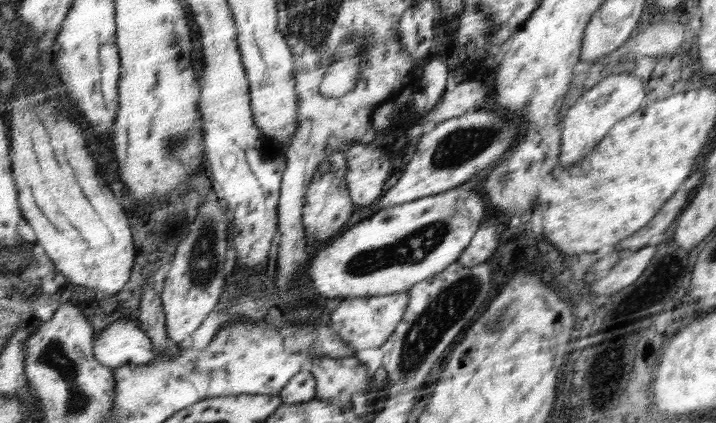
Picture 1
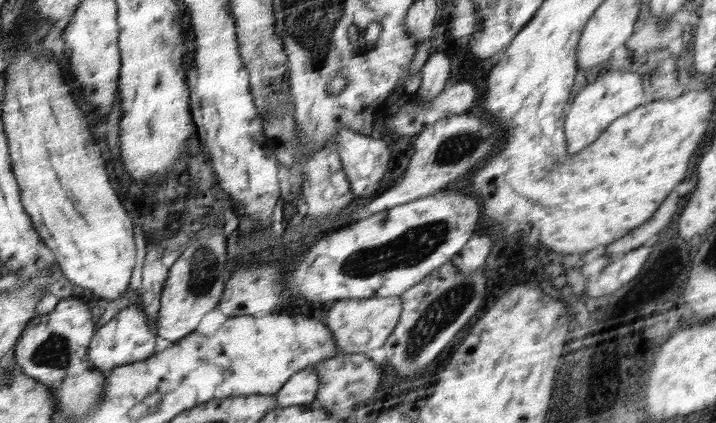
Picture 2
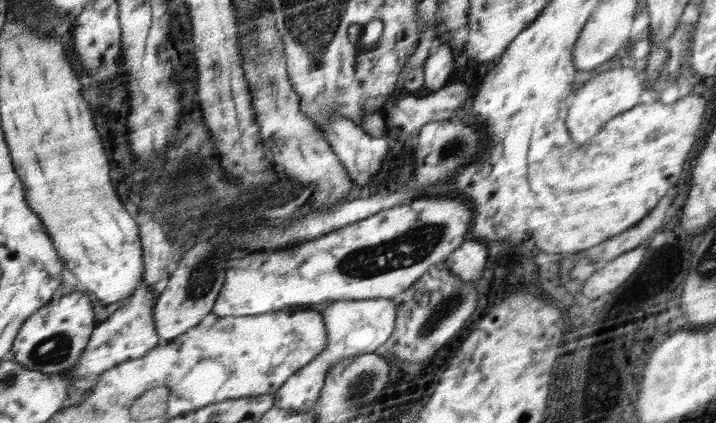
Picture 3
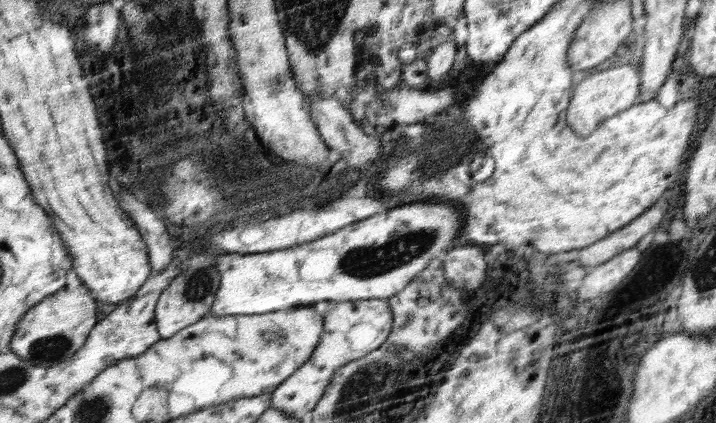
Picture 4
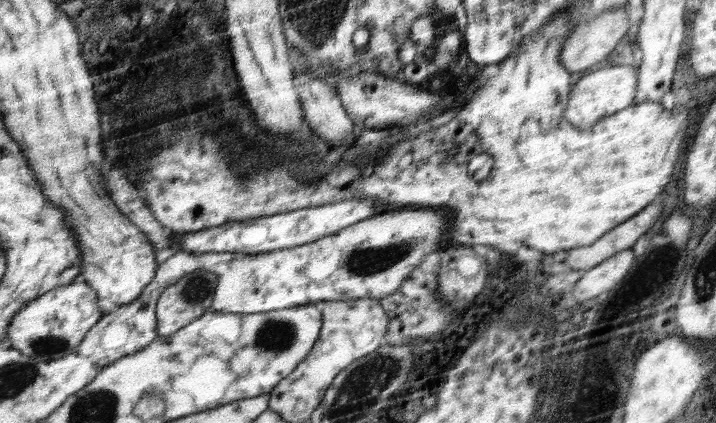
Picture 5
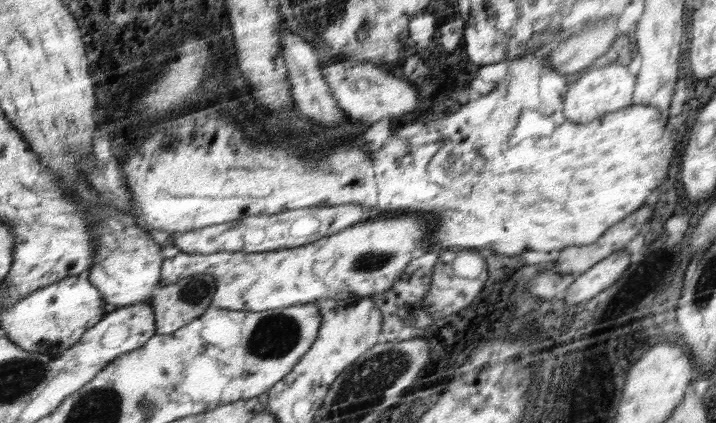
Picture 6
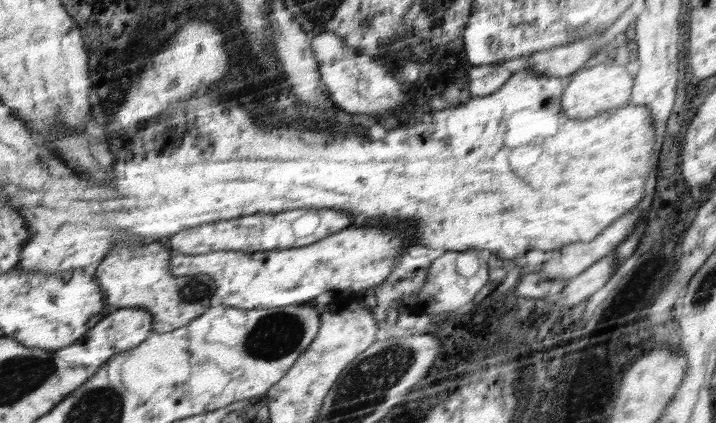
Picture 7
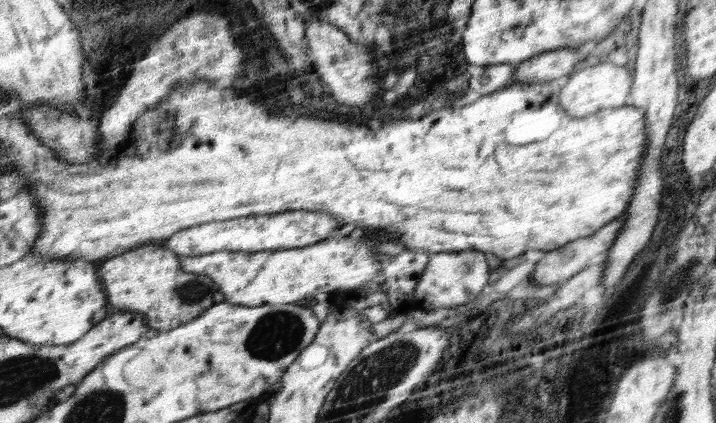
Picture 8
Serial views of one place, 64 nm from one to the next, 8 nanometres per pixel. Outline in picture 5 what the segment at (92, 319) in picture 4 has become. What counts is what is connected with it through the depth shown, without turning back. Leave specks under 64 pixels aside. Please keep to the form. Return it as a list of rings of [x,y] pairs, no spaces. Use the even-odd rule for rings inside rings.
[[[86,280],[60,285],[30,301],[11,322],[10,344],[27,356],[60,360],[76,351],[87,333],[101,320],[99,294]]]

